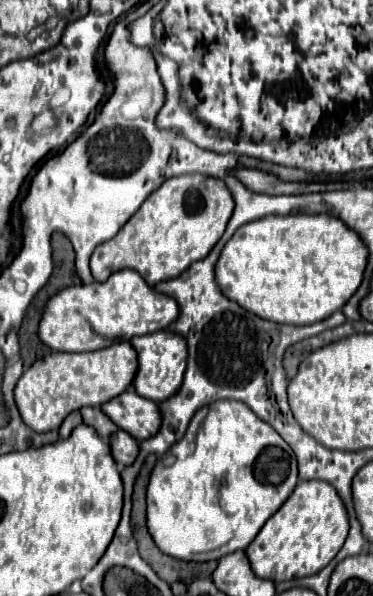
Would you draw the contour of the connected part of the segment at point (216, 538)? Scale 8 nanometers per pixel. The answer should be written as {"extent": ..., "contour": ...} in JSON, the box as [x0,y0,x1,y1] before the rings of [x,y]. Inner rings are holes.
{"extent":[146,399,298,559],"contour":[[[222,399],[222,401],[214,401],[214,403],[208,403],[204,405],[202,409],[198,409],[198,413],[194,413],[190,425],[188,425],[188,431],[186,435],[176,441],[166,453],[162,459],[156,461],[152,473],[150,473],[150,481],[148,481],[148,487],[146,487],[146,525],[148,525],[148,531],[154,539],[154,543],[158,545],[158,549],[170,557],[176,557],[176,559],[192,559],[194,555],[198,553],[220,553],[220,555],[228,555],[228,553],[234,553],[238,549],[246,549],[252,539],[258,535],[258,531],[262,529],[262,525],[268,521],[270,515],[274,515],[280,505],[290,497],[290,493],[294,491],[298,483],[298,469],[296,469],[296,457],[294,457],[294,451],[290,449],[290,445],[268,425],[264,423],[260,417],[254,415],[254,411],[244,405],[244,403],[238,403],[238,401],[230,401],[230,399]]]}

